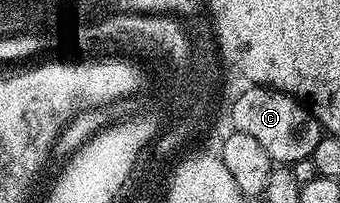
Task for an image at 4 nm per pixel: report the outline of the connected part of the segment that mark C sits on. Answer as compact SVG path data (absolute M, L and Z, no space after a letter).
M268 89L246 93L238 100L237 107L228 111L233 131L249 134L264 146L264 154L278 166L292 166L300 158L312 156L316 146L324 137L324 129L313 112L300 100L286 92Z

